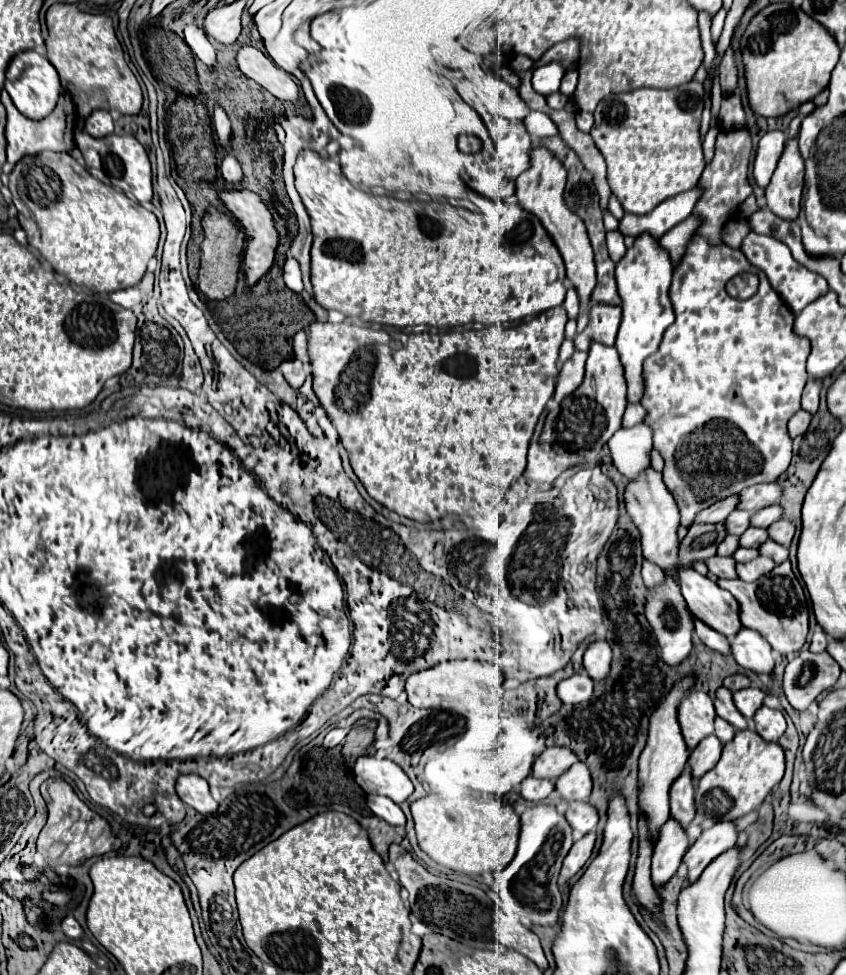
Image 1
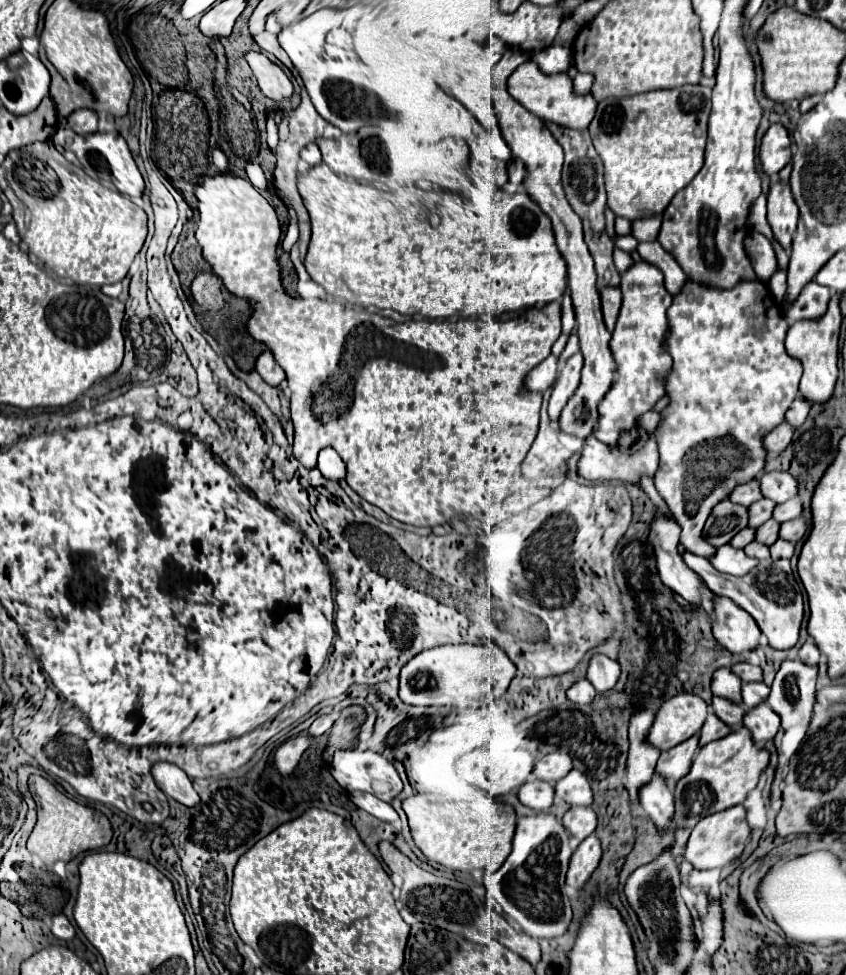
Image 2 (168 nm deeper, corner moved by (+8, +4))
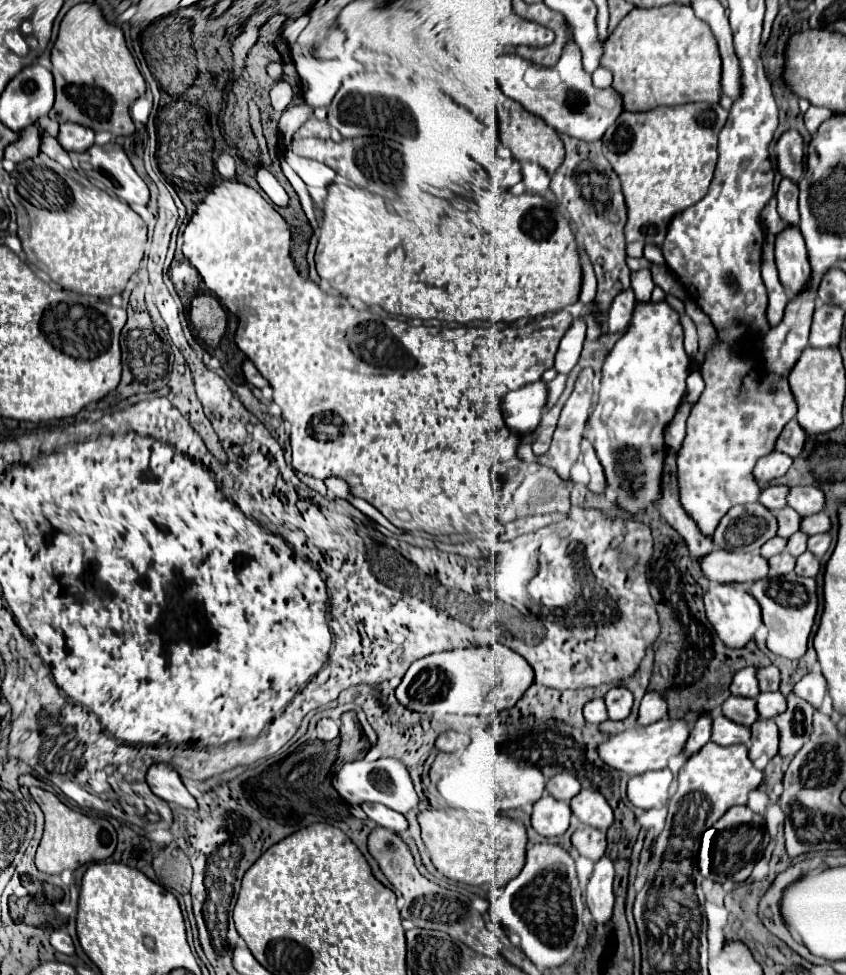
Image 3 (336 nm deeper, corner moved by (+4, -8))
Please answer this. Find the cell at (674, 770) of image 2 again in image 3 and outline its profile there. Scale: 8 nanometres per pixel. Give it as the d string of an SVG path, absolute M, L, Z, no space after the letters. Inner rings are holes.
M702 715L694 727L692 727L692 733L690 733L690 739L686 741L686 747L684 747L684 759L690 759L694 753L698 753L708 741L710 741L710 719L706 715Z

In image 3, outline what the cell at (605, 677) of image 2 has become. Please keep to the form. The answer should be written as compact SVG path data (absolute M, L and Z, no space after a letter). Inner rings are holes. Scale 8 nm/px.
M612 687L604 695L604 703L608 707L610 719L624 719L630 713L632 707L632 693L626 687Z

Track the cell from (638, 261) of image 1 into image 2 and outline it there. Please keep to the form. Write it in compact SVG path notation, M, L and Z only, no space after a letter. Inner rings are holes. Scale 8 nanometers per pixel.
M646 261L634 263L626 273L622 273L622 307L620 307L620 315L616 321L616 327L612 331L612 339L610 339L610 351L614 355L614 361L618 363L618 379L614 381L614 387L610 387L610 391L604 395L602 403L598 403L598 427L594 427L594 437L598 437L602 443L606 445L618 445L620 435L624 431L630 431L638 425L638 417L646 411L650 411L662 397L664 397L664 383L666 383L666 375L672 371L672 357L666 351L664 339L666 333L670 331L668 325L668 307L672 303L672 295L666 291L664 287L664 277L662 271Z

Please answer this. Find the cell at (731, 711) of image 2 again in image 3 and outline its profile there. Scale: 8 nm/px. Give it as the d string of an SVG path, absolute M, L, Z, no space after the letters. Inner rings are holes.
M730 697L722 705L724 717L728 717L734 723L750 727L758 719L758 711L754 707L754 699L742 699L742 697Z

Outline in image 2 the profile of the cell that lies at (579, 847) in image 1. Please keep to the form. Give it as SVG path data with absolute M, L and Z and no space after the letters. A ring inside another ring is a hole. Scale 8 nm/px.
M596 835L586 837L570 859L566 883L580 891L586 885L586 881L592 877L592 873L596 871L600 859L602 859L602 847L598 837Z

